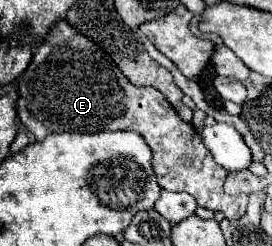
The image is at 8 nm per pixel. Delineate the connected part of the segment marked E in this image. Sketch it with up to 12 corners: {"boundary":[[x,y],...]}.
{"boundary":[[66,19],[18,77],[18,119],[36,141],[64,131],[136,131],[162,189],[230,221],[192,123],[132,85]]}

